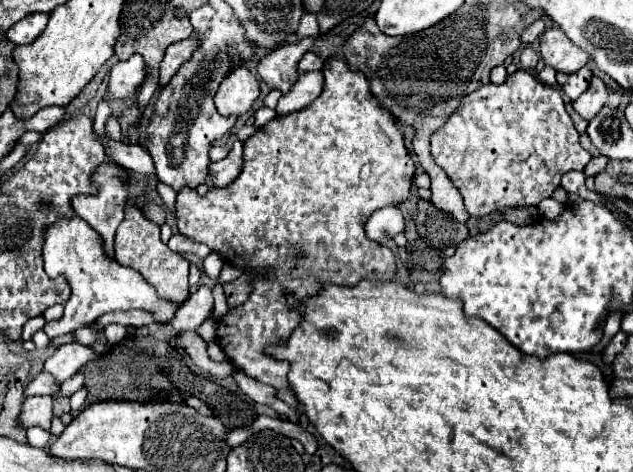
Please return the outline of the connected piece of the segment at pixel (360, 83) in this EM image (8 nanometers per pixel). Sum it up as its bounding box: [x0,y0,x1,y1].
[177,59,415,389]

